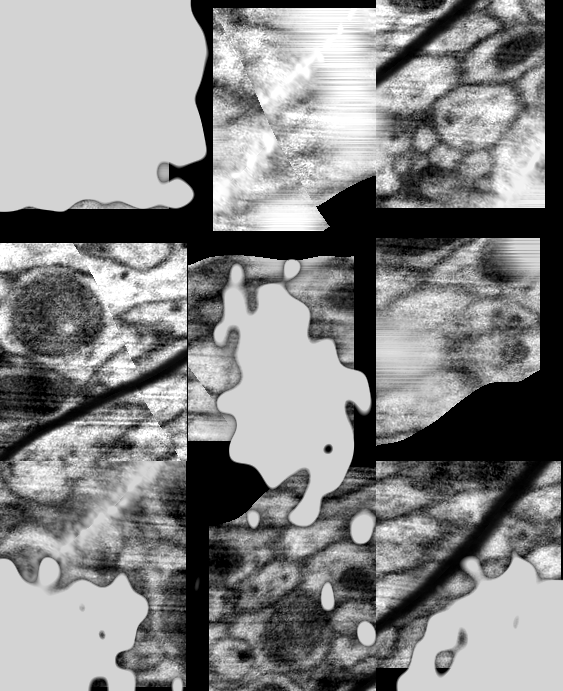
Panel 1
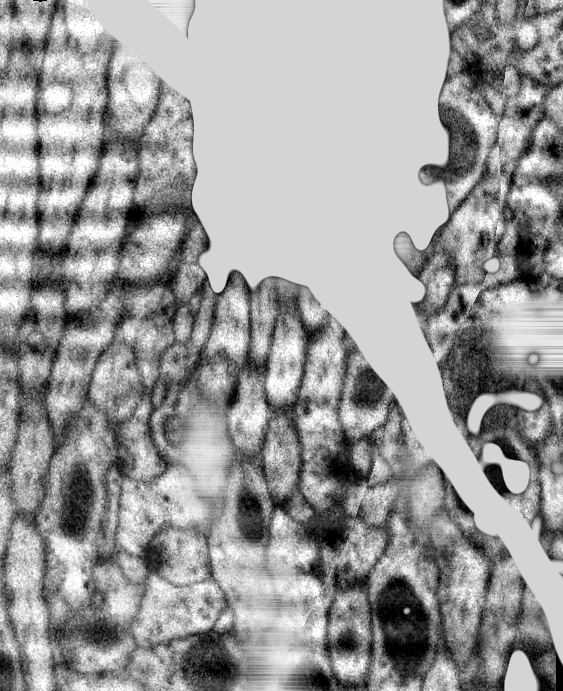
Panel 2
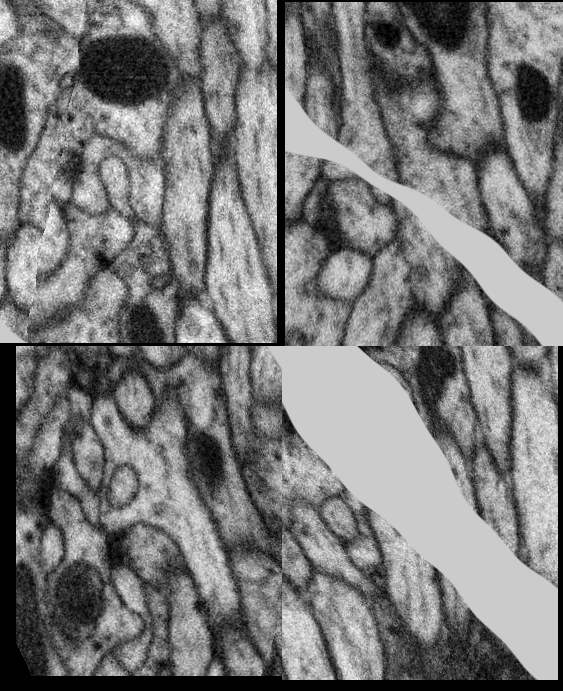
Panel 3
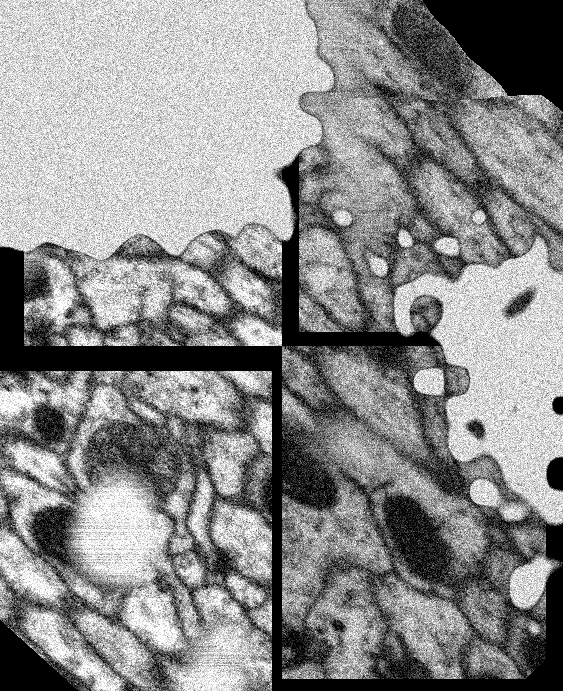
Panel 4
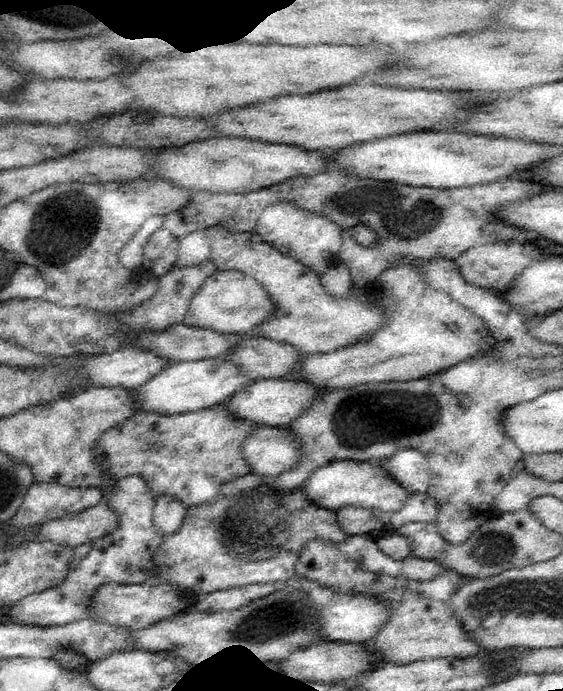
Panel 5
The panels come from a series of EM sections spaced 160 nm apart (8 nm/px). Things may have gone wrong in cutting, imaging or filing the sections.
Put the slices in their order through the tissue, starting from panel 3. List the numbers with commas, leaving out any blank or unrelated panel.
3, 5, 4, 2, 1

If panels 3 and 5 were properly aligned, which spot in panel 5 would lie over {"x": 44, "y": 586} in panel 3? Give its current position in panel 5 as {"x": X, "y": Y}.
{"x": 482, "y": 586}

